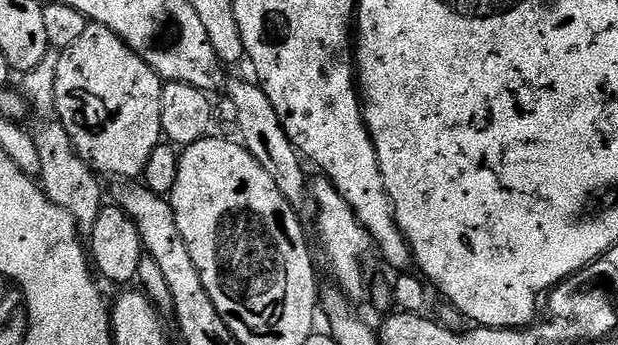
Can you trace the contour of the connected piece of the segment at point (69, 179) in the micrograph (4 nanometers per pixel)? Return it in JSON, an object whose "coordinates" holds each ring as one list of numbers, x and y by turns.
{"coordinates":[[51,48,35,68,24,73,21,90,29,105,31,116,33,114,35,118,35,126,32,126,31,133,39,150,39,159,41,159,41,166,37,170,38,175,41,175,39,185,53,204,58,204,59,208,71,213,77,230,80,231,82,237,87,238,95,230,95,223,99,218,99,212,105,205,105,199,103,199,103,192,98,182,100,181,98,175,78,156,70,137,67,136,66,129,63,128,58,118,55,104,55,77,60,59,60,51]]}

